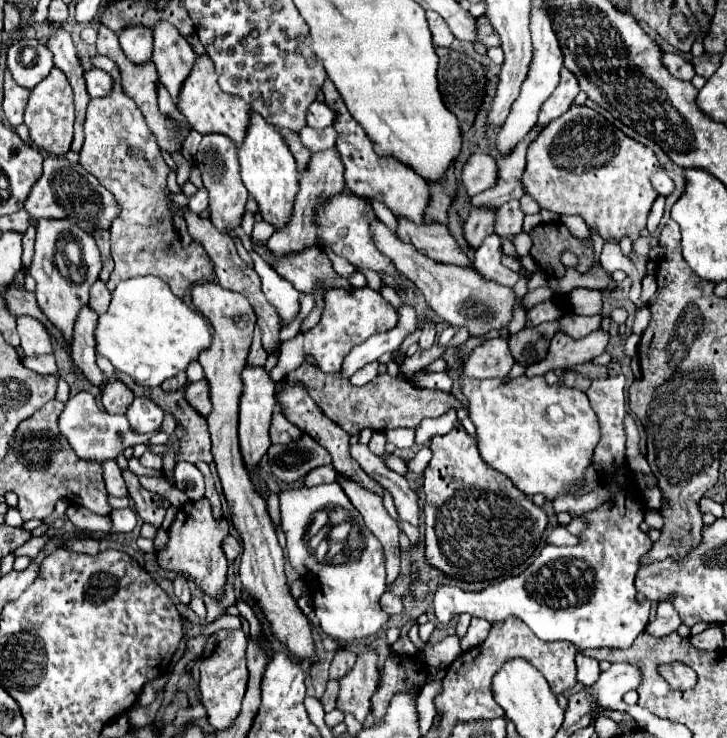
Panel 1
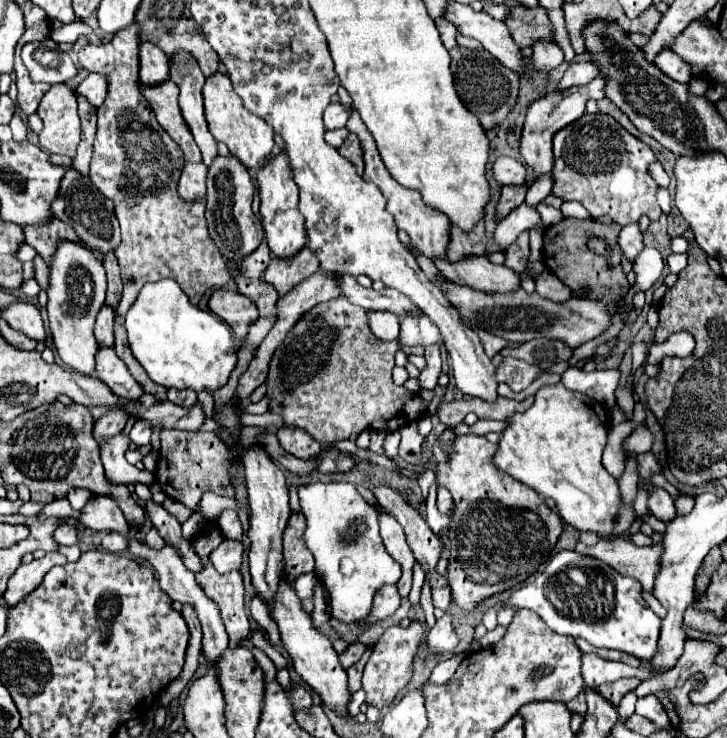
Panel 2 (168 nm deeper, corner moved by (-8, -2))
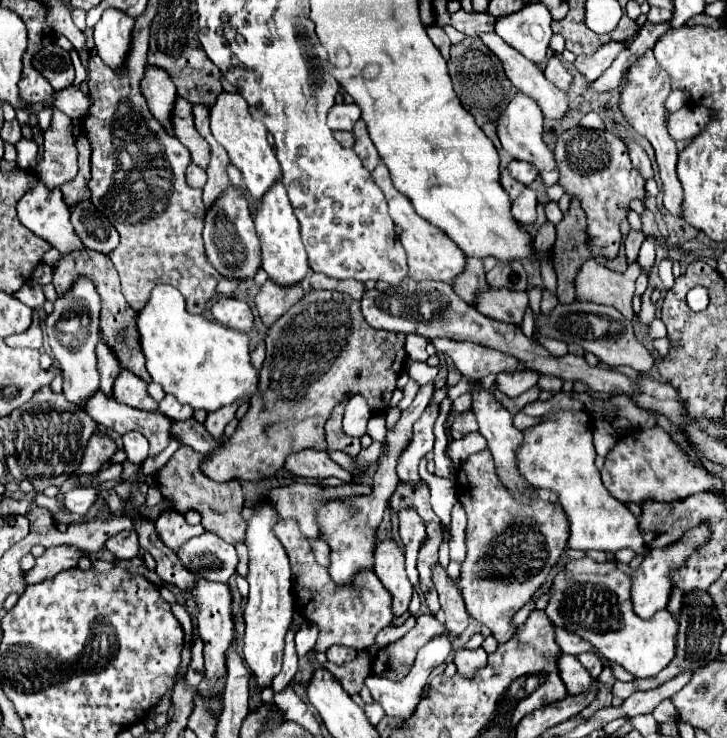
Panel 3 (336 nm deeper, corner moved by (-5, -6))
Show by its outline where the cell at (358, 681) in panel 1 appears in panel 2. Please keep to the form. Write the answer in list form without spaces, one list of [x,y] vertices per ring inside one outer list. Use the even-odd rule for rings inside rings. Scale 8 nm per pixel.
[[[414,620],[410,624],[410,628],[392,626],[380,636],[380,640],[376,642],[374,652],[364,668],[362,688],[366,690],[366,704],[386,708],[396,698],[396,694],[402,688],[406,688],[406,684],[410,682],[412,672],[414,672],[414,656],[418,654],[422,638],[424,638],[424,626],[418,620]]]

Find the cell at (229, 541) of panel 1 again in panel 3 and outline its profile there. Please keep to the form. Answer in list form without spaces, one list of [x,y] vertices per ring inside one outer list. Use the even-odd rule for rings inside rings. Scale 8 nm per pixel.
[[[205,532],[199,538],[191,538],[177,552],[177,556],[189,572],[197,572],[203,578],[215,582],[227,582],[235,574],[237,566],[235,546],[223,542],[211,532]]]

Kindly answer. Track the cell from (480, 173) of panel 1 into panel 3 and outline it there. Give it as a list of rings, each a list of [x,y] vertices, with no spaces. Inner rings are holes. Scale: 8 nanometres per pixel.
[[[513,160],[509,166],[507,166],[507,170],[509,170],[509,174],[515,178],[515,180],[519,180],[519,182],[523,182],[525,186],[529,186],[535,178],[537,178],[537,170],[535,170],[535,166],[531,166],[529,162],[519,162],[519,160]]]

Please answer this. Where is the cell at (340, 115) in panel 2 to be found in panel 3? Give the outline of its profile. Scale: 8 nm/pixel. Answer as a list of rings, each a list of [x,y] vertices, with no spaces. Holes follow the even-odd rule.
[[[335,104],[327,114],[327,124],[331,130],[351,130],[359,120],[359,108],[355,104]]]

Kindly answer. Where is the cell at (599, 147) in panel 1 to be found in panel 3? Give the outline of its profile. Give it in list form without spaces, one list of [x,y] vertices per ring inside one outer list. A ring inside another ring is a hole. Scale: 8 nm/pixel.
[[[583,126],[563,132],[555,146],[555,162],[559,168],[559,184],[567,194],[579,198],[587,214],[587,248],[595,256],[615,258],[621,242],[619,224],[629,214],[631,200],[645,200],[645,180],[631,166],[627,144],[611,130],[589,130]]]

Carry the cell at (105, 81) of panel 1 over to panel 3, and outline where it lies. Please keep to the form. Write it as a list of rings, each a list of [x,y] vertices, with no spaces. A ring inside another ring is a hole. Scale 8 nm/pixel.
[[[61,90],[61,92],[57,92],[53,106],[59,108],[61,112],[65,112],[69,118],[81,120],[91,106],[91,98],[89,98],[89,94],[85,94],[81,90]]]

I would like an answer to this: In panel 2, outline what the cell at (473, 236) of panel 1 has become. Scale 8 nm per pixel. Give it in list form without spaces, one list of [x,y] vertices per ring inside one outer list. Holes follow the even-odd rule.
[[[504,186],[500,202],[496,206],[498,218],[506,218],[504,214],[510,214],[514,206],[520,206],[526,198],[526,192],[528,192],[528,186]]]

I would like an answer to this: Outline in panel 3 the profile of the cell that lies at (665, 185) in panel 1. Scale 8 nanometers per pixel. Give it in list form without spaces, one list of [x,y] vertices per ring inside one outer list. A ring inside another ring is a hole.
[[[625,140],[625,142],[627,142],[627,148],[629,148],[629,154],[631,154],[631,162],[633,162],[633,166],[639,170],[639,174],[641,174],[645,180],[653,178],[651,160],[647,158],[645,150],[643,150],[641,146],[637,146],[635,142],[629,142],[629,140]]]

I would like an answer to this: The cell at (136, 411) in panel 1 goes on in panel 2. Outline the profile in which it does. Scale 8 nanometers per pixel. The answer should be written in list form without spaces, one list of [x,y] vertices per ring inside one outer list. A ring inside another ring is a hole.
[[[136,422],[130,430],[130,440],[136,446],[148,446],[150,444],[150,424],[148,422]]]

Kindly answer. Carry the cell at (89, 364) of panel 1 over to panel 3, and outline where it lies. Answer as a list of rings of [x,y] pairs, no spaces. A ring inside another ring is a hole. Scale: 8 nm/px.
[[[121,370],[119,376],[115,378],[113,398],[137,410],[147,410],[147,412],[157,410],[155,400],[147,394],[147,384],[139,376],[131,374],[131,370]]]

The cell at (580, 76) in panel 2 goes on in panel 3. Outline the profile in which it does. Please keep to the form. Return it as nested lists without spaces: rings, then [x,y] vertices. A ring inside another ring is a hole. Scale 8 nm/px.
[[[609,42],[609,44],[605,44],[605,46],[601,46],[595,54],[591,54],[591,56],[577,56],[577,60],[575,60],[575,70],[579,72],[579,74],[583,74],[585,76],[585,80],[587,82],[593,82],[593,80],[597,80],[599,76],[601,76],[601,72],[605,70],[605,68],[609,68],[609,64],[615,60],[615,56],[621,52],[625,48],[625,44],[621,44],[621,42]]]

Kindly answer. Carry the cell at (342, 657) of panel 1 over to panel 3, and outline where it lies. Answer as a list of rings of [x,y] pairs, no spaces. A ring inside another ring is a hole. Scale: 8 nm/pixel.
[[[331,646],[331,648],[327,650],[327,660],[333,662],[333,664],[337,664],[337,666],[355,660],[355,656],[357,656],[357,652],[355,652],[355,650],[349,650],[349,648],[345,648],[345,646]]]

